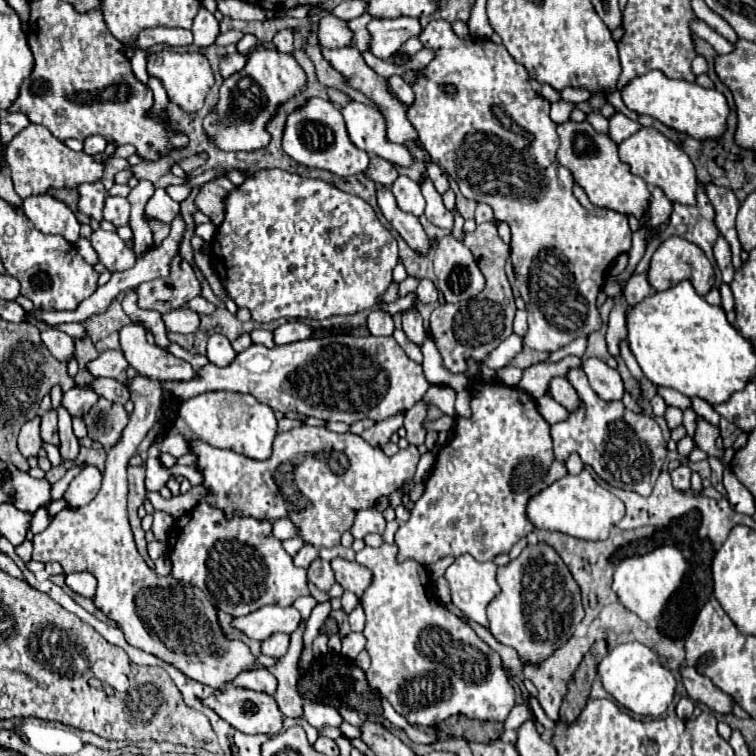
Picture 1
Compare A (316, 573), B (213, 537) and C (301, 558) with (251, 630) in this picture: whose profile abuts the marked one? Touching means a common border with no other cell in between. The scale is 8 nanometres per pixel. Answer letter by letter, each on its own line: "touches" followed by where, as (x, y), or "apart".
A: apart
B: touches (262, 607)
C: apart

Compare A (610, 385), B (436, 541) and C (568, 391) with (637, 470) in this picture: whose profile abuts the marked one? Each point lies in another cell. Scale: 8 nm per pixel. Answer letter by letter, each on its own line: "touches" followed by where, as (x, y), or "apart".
A: touches (594, 390)
B: touches (552, 447)
C: touches (576, 393)

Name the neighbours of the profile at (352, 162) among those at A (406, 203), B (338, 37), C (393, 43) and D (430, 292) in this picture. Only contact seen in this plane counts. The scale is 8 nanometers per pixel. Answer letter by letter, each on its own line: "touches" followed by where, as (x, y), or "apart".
A: apart
B: apart
C: apart
D: apart

